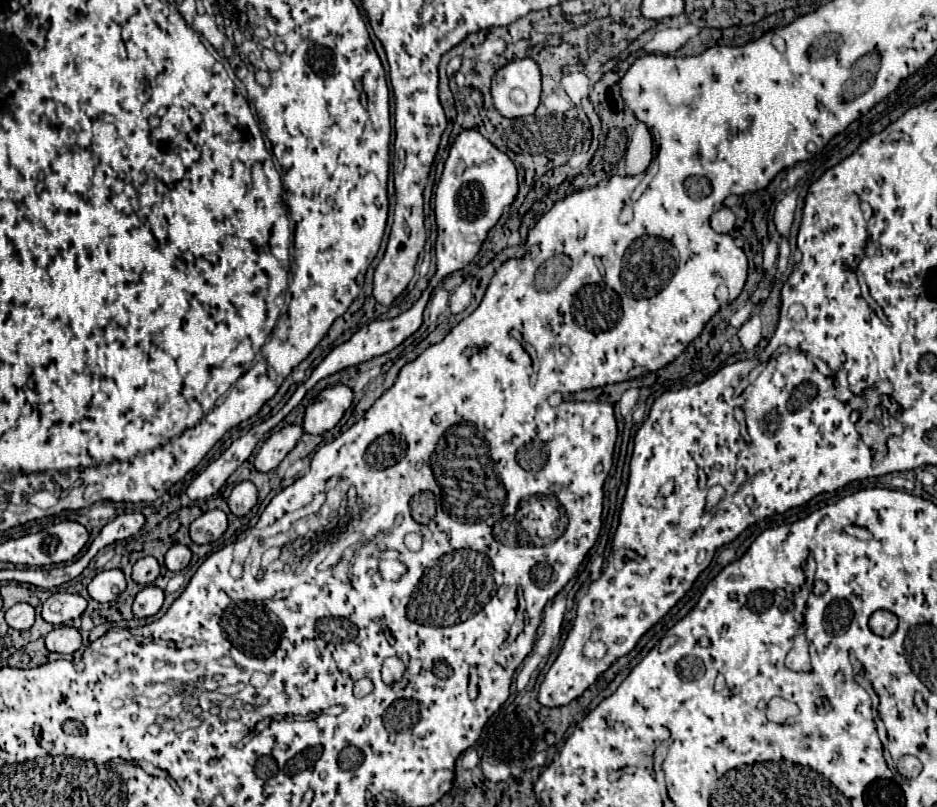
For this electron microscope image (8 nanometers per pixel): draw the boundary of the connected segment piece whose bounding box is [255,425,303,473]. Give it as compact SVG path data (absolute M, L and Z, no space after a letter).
M287 425L271 433L255 457L255 467L263 473L275 469L283 461L283 457L297 445L301 435L303 435L303 427L299 425Z

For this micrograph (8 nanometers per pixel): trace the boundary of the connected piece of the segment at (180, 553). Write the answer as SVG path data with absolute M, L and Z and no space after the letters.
M175 543L167 553L165 553L165 565L169 571L181 571L189 565L191 561L191 551L185 545Z

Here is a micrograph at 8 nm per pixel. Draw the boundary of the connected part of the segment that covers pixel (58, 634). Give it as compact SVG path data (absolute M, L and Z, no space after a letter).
M61 625L45 637L45 645L49 651L55 653L75 653L81 647L81 635L75 627Z

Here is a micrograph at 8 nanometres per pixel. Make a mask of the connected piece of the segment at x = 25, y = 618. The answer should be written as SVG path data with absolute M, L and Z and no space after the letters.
M17 603L5 611L5 621L13 629L19 629L19 631L31 629L31 625L35 621L35 609L29 603Z

